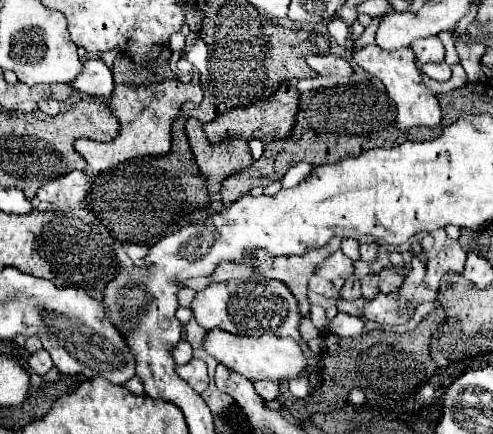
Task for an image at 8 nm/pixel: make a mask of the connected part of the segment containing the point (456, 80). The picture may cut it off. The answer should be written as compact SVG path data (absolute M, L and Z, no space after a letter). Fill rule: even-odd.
M460 64L452 65L451 68L454 68L452 76L444 83L437 83L437 81L433 81L431 77L427 77L427 75L421 71L423 83L427 85L427 89L429 89L431 93L435 93L435 95L437 95L437 93L449 93L449 91L458 89L468 83L467 74Z

